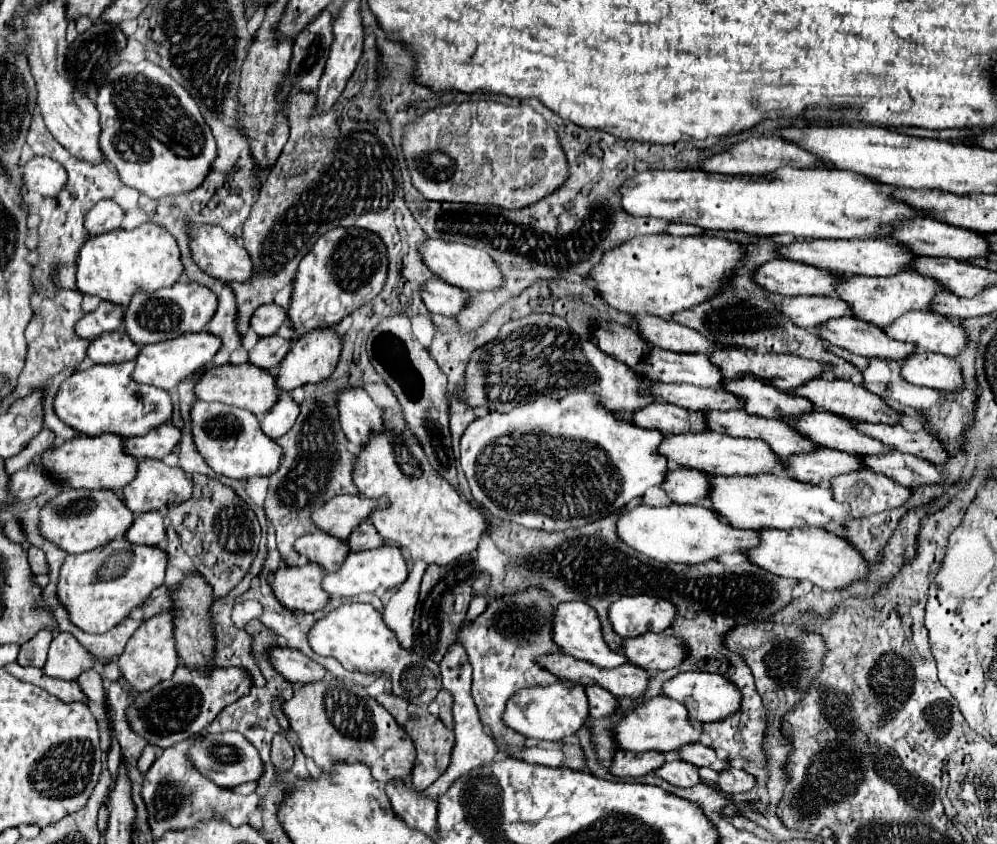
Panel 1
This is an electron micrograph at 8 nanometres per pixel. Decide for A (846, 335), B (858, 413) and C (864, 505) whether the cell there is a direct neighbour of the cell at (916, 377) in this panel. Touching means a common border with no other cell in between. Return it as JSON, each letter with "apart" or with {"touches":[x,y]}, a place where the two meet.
{"A":{"touches":[907,353]},"B":"apart","C":"apart"}

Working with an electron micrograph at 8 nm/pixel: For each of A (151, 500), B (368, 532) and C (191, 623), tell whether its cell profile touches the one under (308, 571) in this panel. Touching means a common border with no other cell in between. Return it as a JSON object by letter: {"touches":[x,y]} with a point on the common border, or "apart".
{"A":"apart","B":"apart","C":"apart"}

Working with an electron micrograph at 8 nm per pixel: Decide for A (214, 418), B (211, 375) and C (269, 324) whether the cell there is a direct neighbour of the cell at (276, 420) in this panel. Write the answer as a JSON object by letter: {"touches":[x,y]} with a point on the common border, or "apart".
{"A":{"touches":[263,432]},"B":{"touches":[271,406]},"C":"apart"}

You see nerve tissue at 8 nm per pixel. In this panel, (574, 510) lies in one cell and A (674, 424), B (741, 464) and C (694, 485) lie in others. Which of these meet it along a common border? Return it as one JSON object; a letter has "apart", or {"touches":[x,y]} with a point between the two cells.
{"A":{"touches":[639,426]},"B":{"touches":[660,455]},"C":{"touches":[663,476]}}

